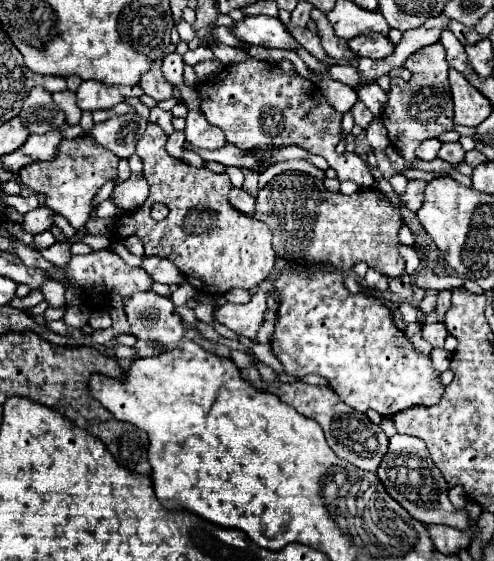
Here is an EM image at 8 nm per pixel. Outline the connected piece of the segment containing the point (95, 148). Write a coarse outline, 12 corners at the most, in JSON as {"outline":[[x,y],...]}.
{"outline":[[92,136],[20,170],[44,204],[82,228],[118,158]]}

